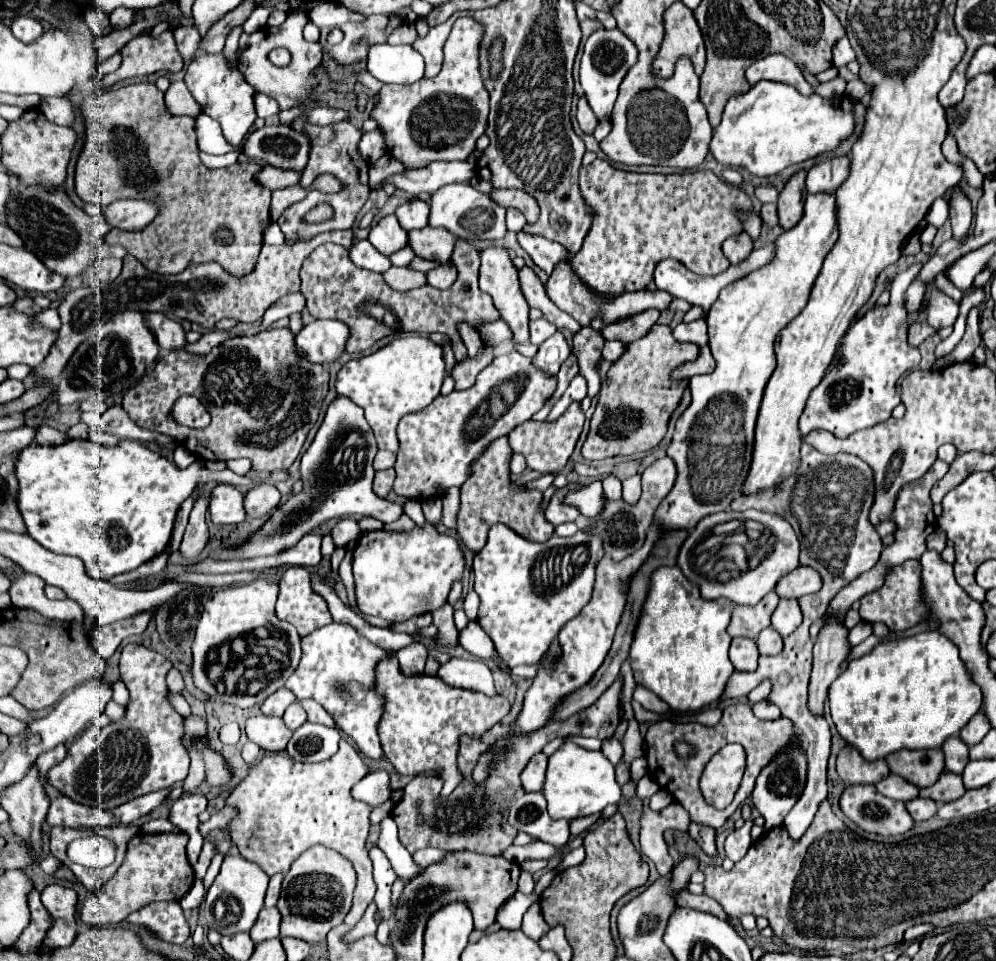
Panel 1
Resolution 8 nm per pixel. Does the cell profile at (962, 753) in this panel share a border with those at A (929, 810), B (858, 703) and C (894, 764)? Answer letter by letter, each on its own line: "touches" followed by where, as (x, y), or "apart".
A: apart
B: touches (949, 738)
C: touches (944, 757)

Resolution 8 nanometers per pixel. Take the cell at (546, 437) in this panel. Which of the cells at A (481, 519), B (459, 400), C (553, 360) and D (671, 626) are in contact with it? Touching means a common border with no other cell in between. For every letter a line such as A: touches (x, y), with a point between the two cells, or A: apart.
A: touches (509, 444)
B: touches (518, 425)
C: apart
D: apart

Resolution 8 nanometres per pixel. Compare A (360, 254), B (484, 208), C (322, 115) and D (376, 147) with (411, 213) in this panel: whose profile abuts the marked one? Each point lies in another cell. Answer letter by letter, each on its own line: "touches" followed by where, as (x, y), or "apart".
A: apart
B: touches (428, 213)
C: apart
D: apart

